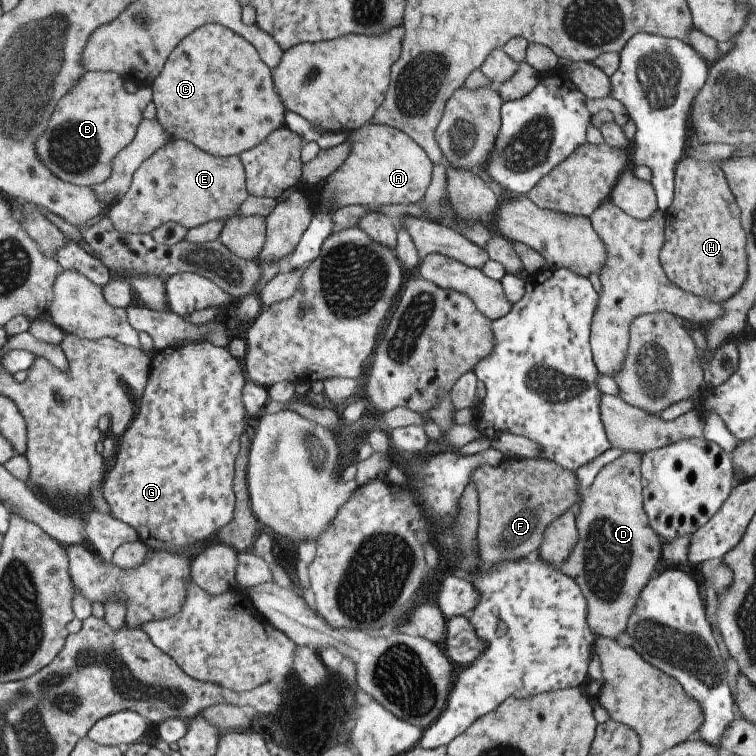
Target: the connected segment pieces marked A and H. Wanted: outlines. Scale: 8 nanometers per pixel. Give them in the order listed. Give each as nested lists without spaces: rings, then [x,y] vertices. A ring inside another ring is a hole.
[[[372,122],[363,124],[359,129],[349,131],[346,140],[350,141],[351,148],[344,163],[328,177],[314,185],[318,189],[315,201],[312,203],[314,214],[330,215],[335,209],[348,205],[378,207],[382,205],[413,205],[421,202],[431,183],[433,162],[415,140],[397,128]]]
[[[686,158],[676,167],[672,204],[665,212],[665,239],[659,261],[666,276],[687,293],[715,303],[728,300],[744,284],[747,277],[747,236],[741,223],[741,212],[730,190],[719,162],[699,162]]]

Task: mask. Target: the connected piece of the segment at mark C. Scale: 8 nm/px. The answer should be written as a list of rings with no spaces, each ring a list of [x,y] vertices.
[[[218,23],[205,24],[194,30],[194,32],[191,32],[186,38],[183,38],[168,55],[163,69],[151,82],[150,88],[152,89],[151,101],[154,103],[155,109],[157,110],[155,118],[161,124],[161,127],[169,134],[170,138],[187,140],[195,144],[198,148],[201,148],[204,152],[216,155],[217,157],[239,156],[240,153],[250,150],[258,146],[261,142],[264,142],[271,132],[286,125],[286,108],[277,93],[269,66],[262,62],[255,46],[252,46],[252,44],[244,40],[239,34],[232,32],[229,28],[223,27]]]

